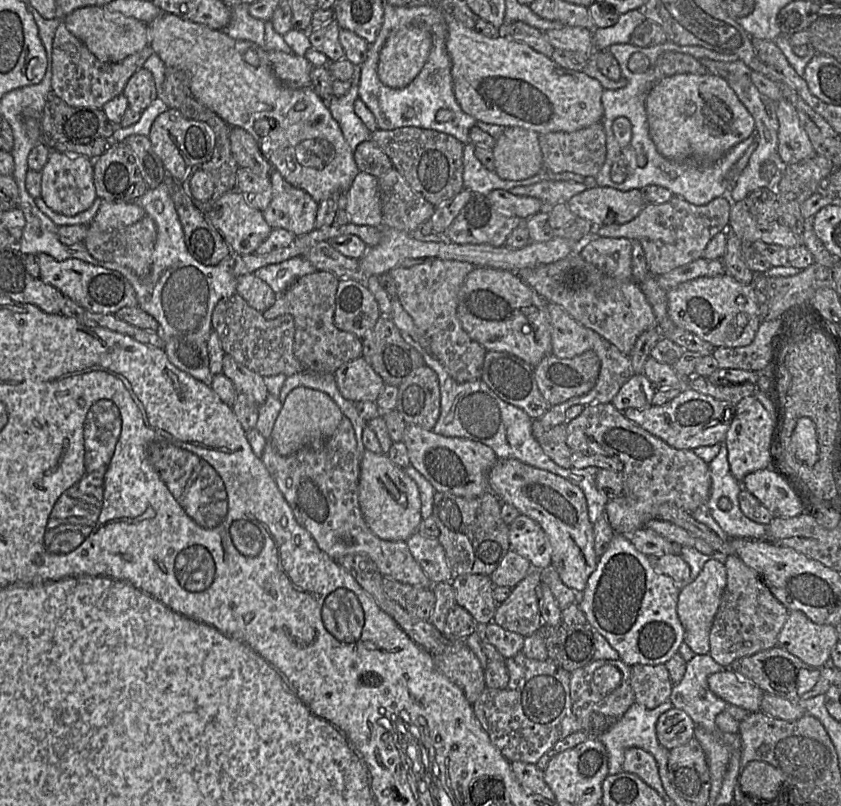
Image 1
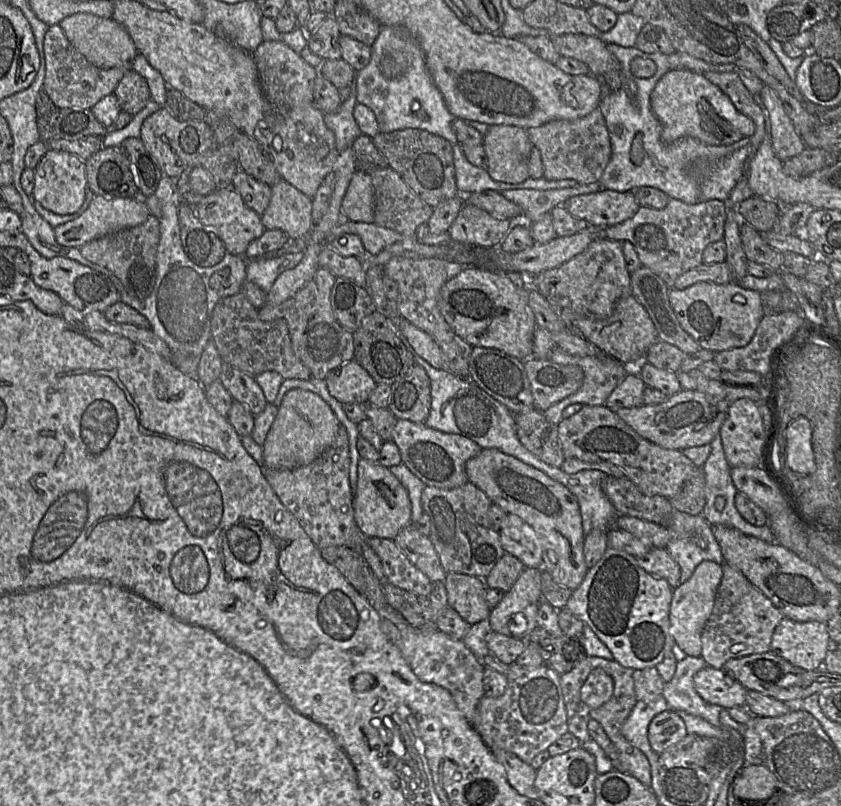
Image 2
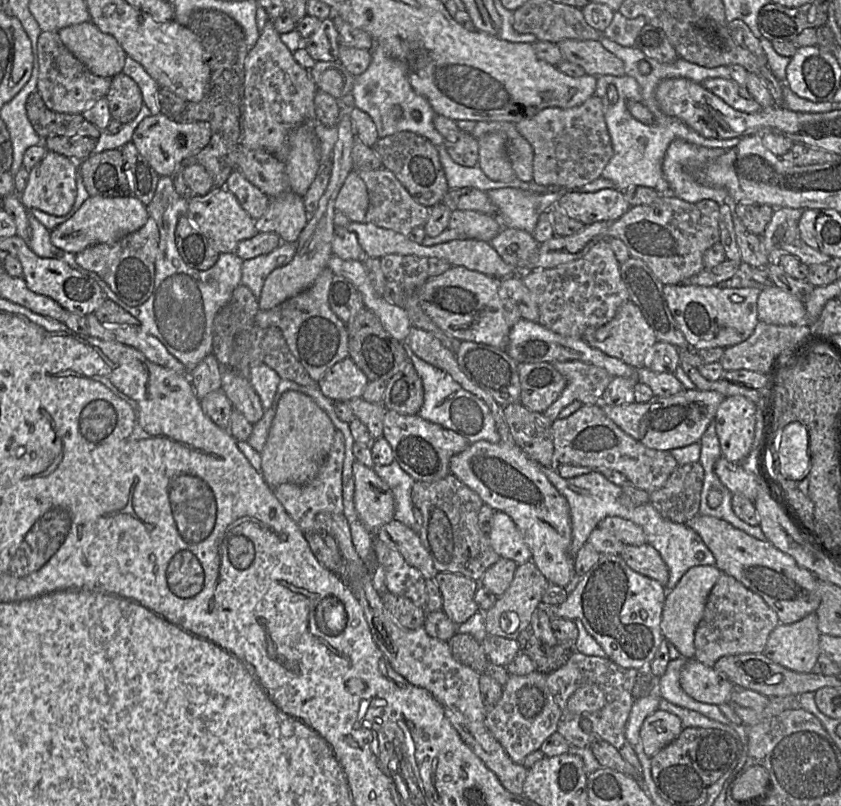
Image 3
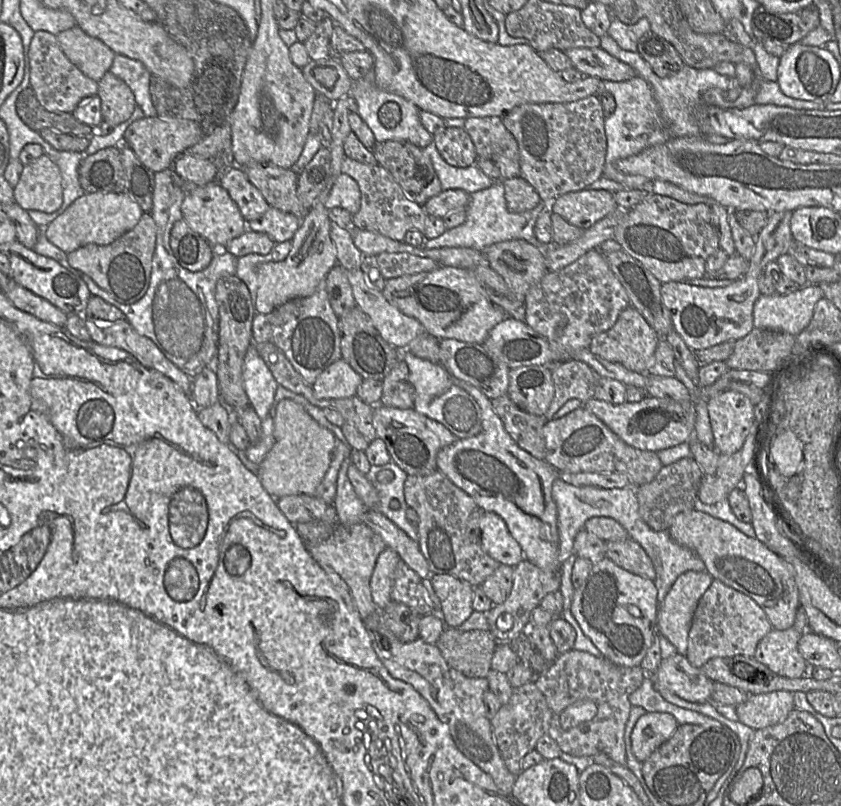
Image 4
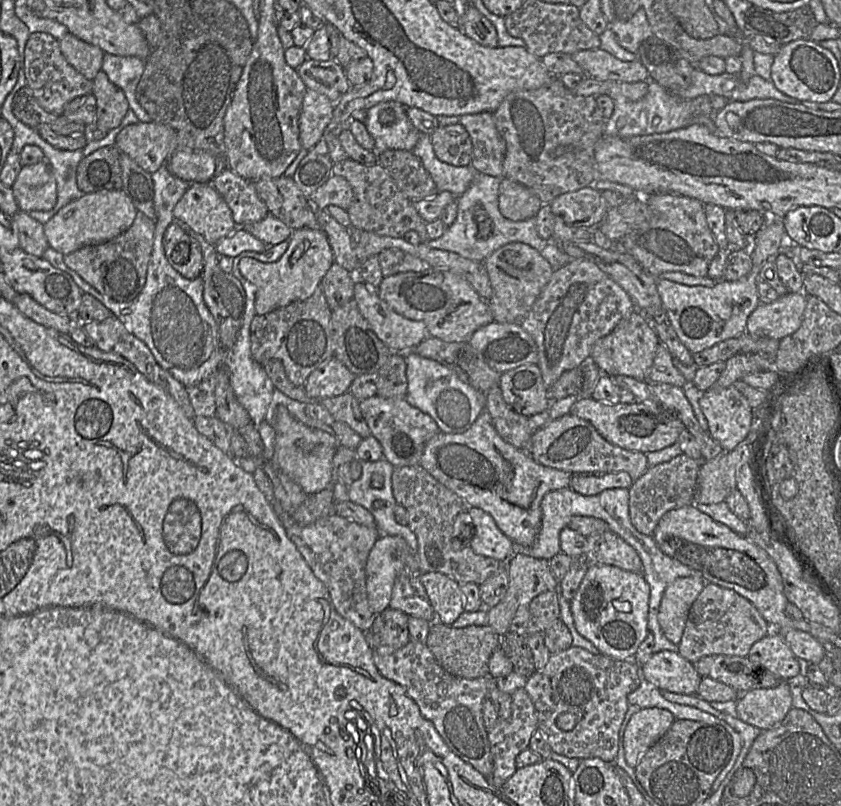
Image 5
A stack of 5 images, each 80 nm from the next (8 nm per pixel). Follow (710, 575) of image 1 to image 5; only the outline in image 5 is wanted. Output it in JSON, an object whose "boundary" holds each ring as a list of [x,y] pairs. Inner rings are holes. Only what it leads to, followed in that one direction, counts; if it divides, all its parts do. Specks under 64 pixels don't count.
{"boundary":[[[703,577],[676,578],[664,591],[658,612],[660,627],[672,643],[678,645],[690,608],[706,581]]]}

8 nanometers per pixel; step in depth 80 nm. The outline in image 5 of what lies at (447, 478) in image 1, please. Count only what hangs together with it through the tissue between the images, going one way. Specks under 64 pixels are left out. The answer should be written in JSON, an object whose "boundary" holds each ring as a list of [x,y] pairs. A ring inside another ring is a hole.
{"boundary":[[[379,395],[359,402],[371,434],[380,442],[383,458],[394,467],[418,466],[426,443],[440,432],[437,423],[426,413],[411,406],[406,398],[385,398]]]}

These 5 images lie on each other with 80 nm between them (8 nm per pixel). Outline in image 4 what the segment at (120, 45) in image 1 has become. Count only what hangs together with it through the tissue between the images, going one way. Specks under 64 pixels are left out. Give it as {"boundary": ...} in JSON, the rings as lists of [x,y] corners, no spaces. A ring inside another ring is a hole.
{"boundary":[[[77,25],[60,32],[57,40],[66,57],[85,76],[98,82],[109,72],[116,54]]]}

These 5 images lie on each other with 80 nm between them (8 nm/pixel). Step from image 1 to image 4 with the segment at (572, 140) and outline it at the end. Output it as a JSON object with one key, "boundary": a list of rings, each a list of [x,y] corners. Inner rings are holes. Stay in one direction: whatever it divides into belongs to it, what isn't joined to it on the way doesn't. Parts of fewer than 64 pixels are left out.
{"boundary":[[[590,95],[567,103],[525,103],[514,107],[501,119],[518,143],[519,177],[535,188],[542,201],[551,203],[563,194],[583,190],[603,175],[607,138],[605,114],[598,96]]]}

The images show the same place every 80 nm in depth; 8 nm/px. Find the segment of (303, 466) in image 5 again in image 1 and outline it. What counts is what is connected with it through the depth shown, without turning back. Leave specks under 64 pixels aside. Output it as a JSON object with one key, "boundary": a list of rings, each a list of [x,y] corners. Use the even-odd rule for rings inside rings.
{"boundary":[[[297,387],[283,402],[268,441],[280,455],[287,456],[312,443],[324,443],[335,433],[343,416],[341,409],[325,392]]]}

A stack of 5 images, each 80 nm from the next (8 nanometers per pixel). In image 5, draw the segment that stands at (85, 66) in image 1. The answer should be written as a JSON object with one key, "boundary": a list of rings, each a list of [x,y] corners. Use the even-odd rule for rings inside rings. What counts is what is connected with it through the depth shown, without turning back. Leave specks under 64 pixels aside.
{"boundary":[[[44,32],[31,33],[25,45],[23,68],[26,85],[38,103],[48,112],[62,114],[64,108],[74,99],[92,94],[93,82],[76,71],[65,59],[59,40]]]}

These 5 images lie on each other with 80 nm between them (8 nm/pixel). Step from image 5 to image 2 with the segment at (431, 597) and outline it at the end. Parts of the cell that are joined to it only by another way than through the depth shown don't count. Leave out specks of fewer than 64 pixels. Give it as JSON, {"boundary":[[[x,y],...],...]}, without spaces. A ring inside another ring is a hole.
{"boundary":[[[447,573],[444,579],[448,607],[456,610],[470,625],[488,619],[492,609],[485,600],[488,588],[484,579],[458,573]]]}

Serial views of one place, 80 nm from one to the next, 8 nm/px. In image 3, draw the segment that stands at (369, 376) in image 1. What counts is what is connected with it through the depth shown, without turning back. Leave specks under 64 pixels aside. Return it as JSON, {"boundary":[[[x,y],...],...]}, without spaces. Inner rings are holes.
{"boundary":[[[347,357],[328,369],[317,385],[334,402],[349,402],[361,398],[368,382],[365,373]]]}

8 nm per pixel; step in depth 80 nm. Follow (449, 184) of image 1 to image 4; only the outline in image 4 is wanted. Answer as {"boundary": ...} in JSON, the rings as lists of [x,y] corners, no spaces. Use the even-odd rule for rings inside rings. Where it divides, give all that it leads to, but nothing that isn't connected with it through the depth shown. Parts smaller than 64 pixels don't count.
{"boundary":[[[388,140],[381,143],[376,142],[372,151],[375,154],[378,165],[385,168],[392,175],[409,200],[422,206],[429,199],[442,192],[441,182],[424,148],[408,141]]]}

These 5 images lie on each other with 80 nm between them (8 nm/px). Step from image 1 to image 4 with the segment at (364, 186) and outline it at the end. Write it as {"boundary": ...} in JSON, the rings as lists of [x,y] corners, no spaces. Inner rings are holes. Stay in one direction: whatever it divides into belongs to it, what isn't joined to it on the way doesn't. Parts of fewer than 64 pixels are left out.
{"boundary":[[[340,174],[334,181],[324,205],[328,210],[342,208],[351,215],[356,214],[361,206],[361,192],[357,182],[347,174]]]}

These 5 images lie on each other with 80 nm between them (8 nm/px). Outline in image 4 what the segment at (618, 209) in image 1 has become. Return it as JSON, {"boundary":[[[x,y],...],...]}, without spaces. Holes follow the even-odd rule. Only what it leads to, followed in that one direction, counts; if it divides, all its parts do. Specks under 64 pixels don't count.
{"boundary":[[[583,189],[559,196],[549,210],[568,223],[586,230],[618,209],[613,193],[608,190]]]}

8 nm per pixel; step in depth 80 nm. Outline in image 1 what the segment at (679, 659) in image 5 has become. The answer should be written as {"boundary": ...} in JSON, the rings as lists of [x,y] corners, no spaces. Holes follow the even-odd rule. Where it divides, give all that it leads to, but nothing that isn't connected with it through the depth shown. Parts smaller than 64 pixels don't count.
{"boundary":[[[731,669],[711,674],[707,680],[709,689],[728,704],[746,709],[750,713],[760,710],[764,692]]]}

